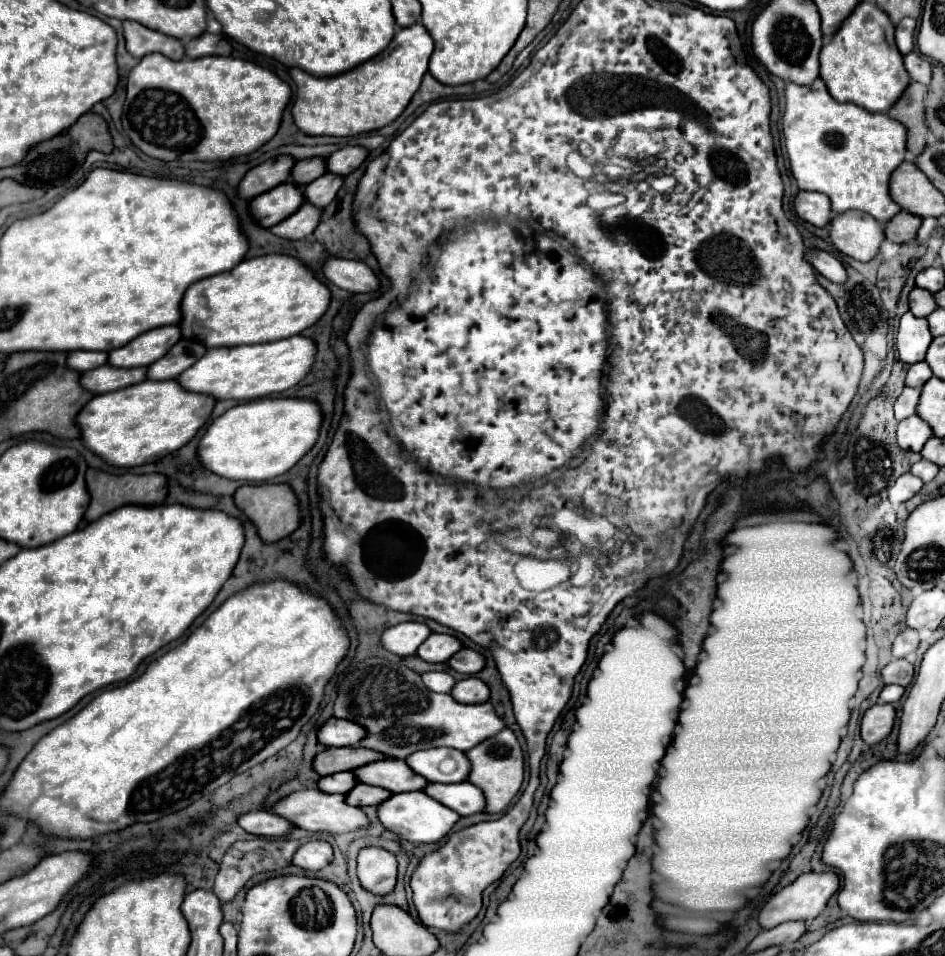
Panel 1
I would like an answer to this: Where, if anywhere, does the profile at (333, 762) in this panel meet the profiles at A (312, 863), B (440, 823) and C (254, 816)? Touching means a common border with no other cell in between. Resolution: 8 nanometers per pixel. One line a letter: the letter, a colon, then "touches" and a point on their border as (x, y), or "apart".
A: apart
B: apart
C: apart

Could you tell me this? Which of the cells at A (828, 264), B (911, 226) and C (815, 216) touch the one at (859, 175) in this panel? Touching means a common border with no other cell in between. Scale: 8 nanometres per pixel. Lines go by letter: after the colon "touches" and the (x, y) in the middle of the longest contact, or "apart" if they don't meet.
A: apart
B: touches (892, 217)
C: touches (821, 193)

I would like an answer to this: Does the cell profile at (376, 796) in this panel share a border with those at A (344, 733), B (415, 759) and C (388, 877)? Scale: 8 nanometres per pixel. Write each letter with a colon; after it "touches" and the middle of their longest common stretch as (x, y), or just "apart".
A: apart
B: apart
C: apart

